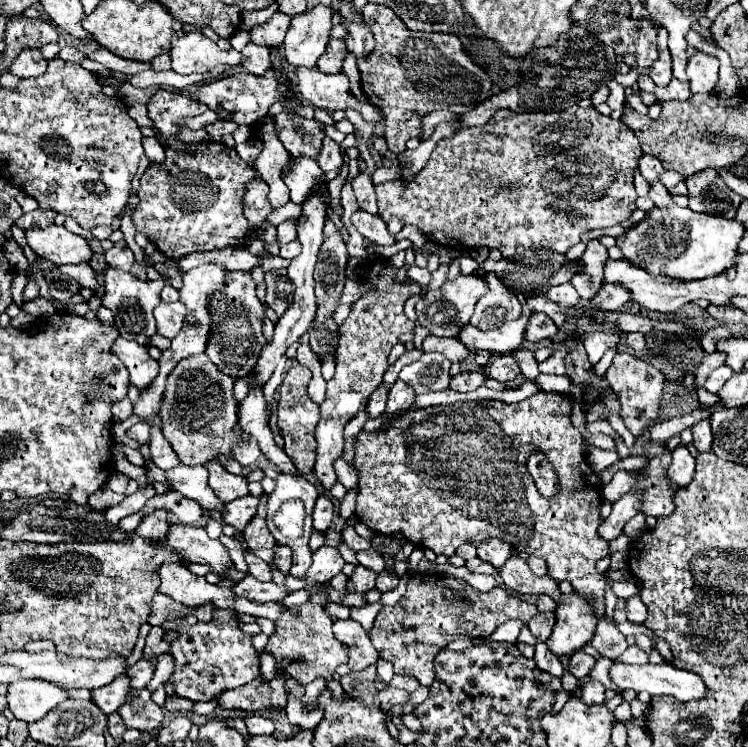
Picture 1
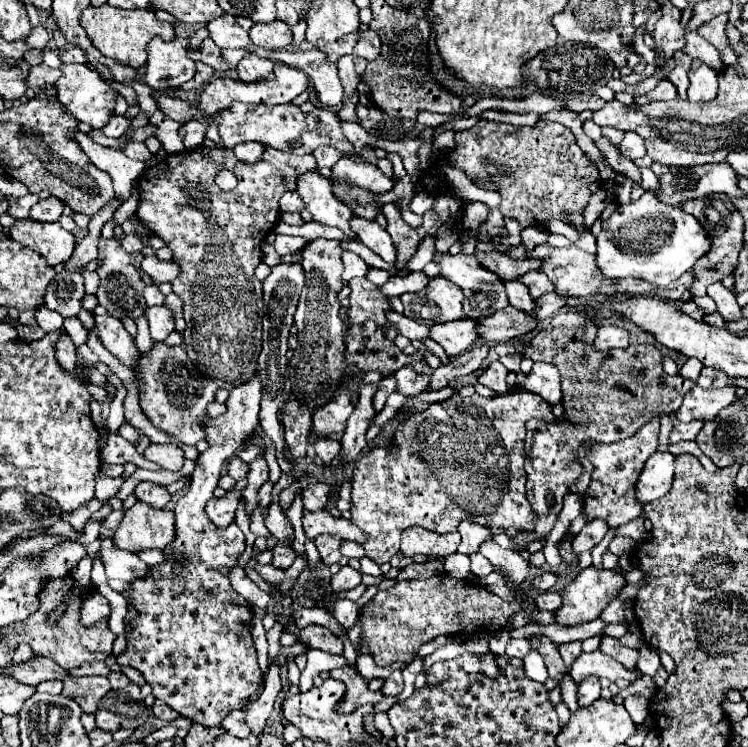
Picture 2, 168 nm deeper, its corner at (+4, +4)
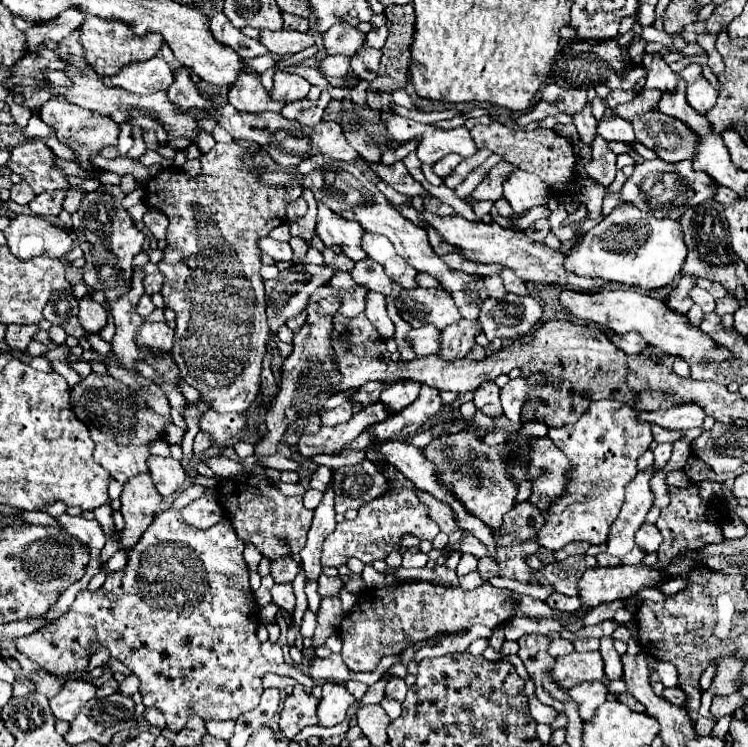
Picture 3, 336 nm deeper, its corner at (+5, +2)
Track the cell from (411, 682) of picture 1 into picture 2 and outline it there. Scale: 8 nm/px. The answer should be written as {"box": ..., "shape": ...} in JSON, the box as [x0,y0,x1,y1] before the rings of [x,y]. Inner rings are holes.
{"box":[382,671,404,695],"shape":[[[394,671],[386,681],[384,681],[384,687],[382,687],[382,693],[384,695],[398,695],[402,691],[404,683],[402,683],[402,671]]]}

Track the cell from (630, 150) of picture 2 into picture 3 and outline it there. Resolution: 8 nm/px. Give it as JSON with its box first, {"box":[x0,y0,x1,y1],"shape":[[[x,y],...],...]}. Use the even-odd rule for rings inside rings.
{"box":[597,115,635,145],"shape":[[[617,115],[603,117],[597,125],[597,133],[607,141],[619,141],[619,143],[627,143],[627,145],[635,143],[635,133],[633,133],[631,123]]]}

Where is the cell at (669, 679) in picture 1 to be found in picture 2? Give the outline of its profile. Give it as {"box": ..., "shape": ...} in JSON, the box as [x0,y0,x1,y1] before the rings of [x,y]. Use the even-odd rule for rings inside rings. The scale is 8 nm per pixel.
{"box":[570,651,642,683],"shape":[[[594,651],[594,653],[580,653],[580,657],[572,663],[570,667],[570,677],[580,683],[582,679],[596,675],[596,677],[606,677],[610,681],[618,681],[618,679],[626,679],[630,683],[638,681],[642,677],[642,673],[628,673],[628,669],[620,667],[618,661],[614,661],[612,657],[608,657],[602,651]]]}

